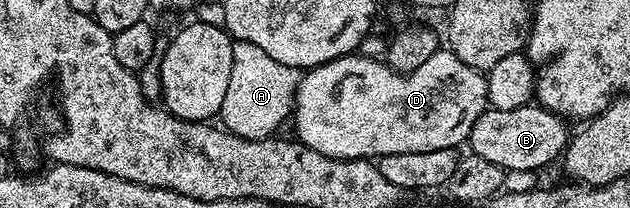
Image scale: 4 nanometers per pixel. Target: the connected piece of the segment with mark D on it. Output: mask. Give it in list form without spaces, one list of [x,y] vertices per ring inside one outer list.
[[[439,49],[428,61],[408,74],[400,74],[381,60],[378,62],[360,54],[344,55],[309,68],[301,76],[292,122],[296,129],[295,138],[305,147],[331,159],[369,161],[390,153],[430,153],[434,149],[459,148],[474,129],[474,121],[489,110],[487,78],[470,65],[458,61],[450,49]]]

